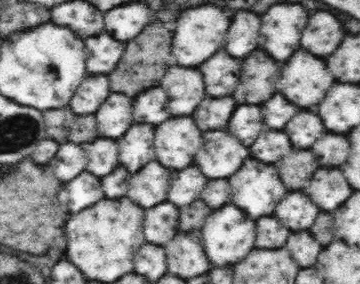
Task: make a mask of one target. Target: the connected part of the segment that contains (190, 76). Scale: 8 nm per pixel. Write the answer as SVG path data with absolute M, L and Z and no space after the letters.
M171 66L171 70L167 70L167 74L161 78L159 86L169 98L171 116L189 116L205 98L203 74L193 68Z

